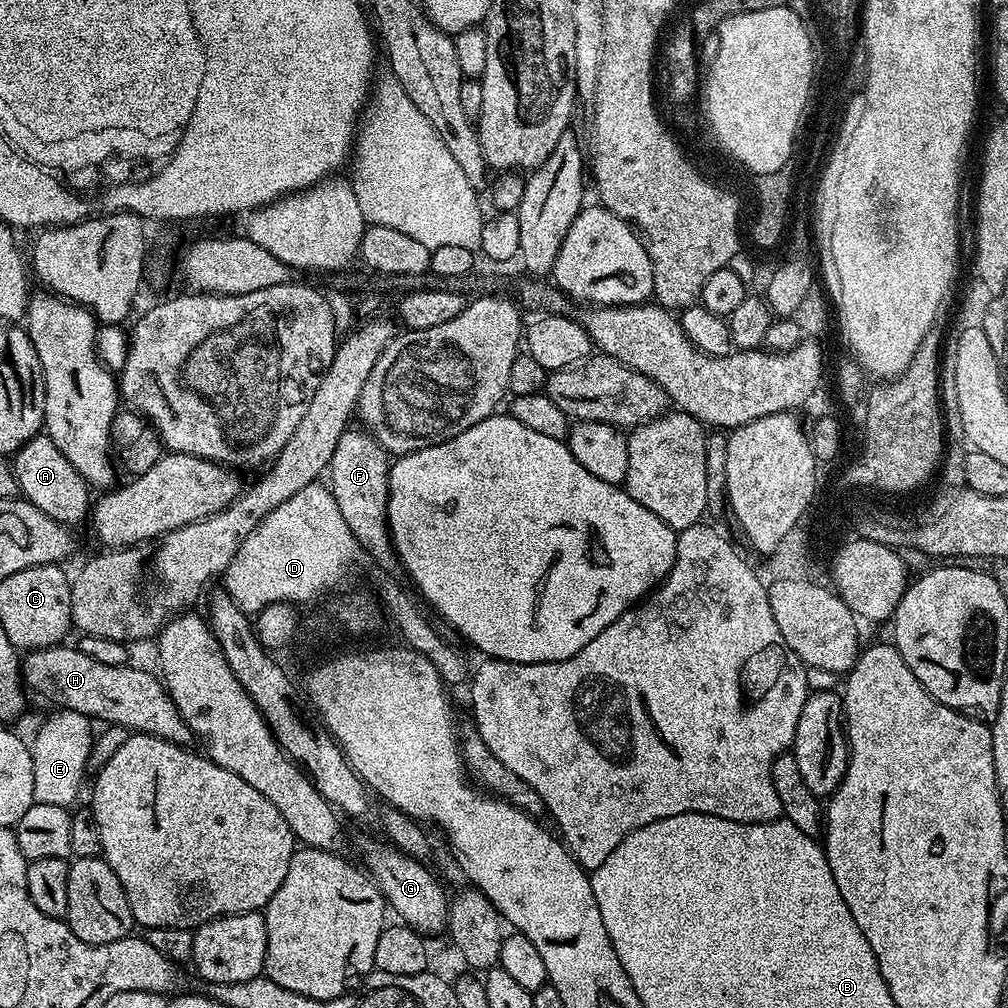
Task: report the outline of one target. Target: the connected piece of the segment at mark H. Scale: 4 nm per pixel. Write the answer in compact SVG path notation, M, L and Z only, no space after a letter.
M74 646L34 648L23 657L22 679L29 689L45 696L57 709L77 712L93 721L105 720L105 725L116 725L136 734L157 736L171 744L191 745L194 737L188 723L168 696L164 681L155 671L132 668L131 663L105 666L94 662L90 654L82 654Z

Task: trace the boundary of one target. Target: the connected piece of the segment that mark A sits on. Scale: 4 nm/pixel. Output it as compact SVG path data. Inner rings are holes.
M46 434L31 436L10 460L12 472L16 475L19 495L29 500L42 514L54 518L60 524L75 526L89 519L90 485L70 466L66 454L54 446L52 439Z

